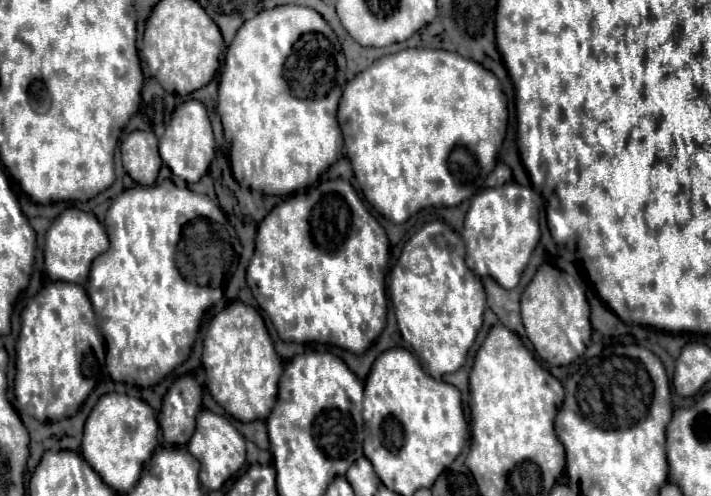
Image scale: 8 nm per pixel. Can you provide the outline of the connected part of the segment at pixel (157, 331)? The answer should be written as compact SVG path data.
M165 180L153 186L133 186L121 192L109 206L103 224L109 234L111 246L107 252L95 258L87 280L87 292L98 321L99 332L106 344L105 366L115 382L147 388L165 378L173 368L181 366L191 354L201 320L213 305L212 298L217 300L224 297L222 288L197 286L183 278L175 266L175 248L181 238L183 226L201 214L197 212L197 208L203 208L205 214L207 208L213 210L213 204L215 202L207 196L195 194L187 188L177 188L171 180Z

